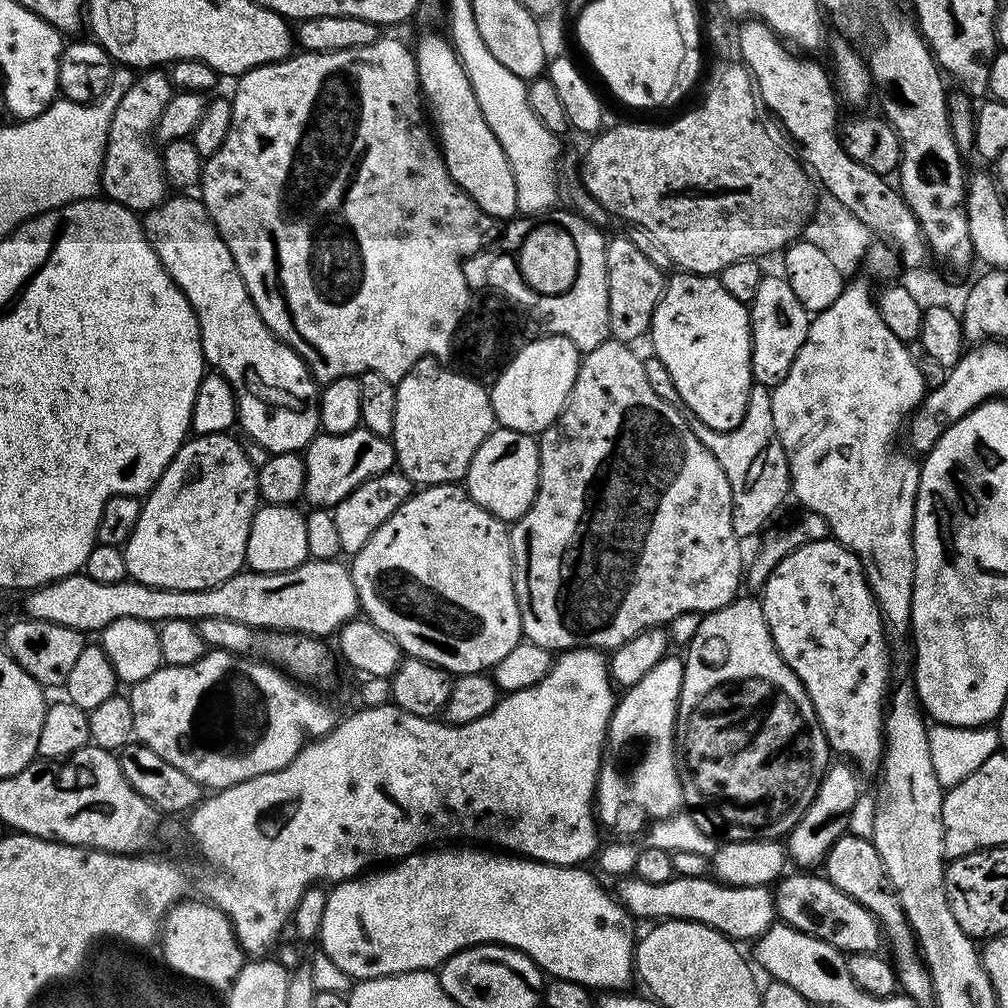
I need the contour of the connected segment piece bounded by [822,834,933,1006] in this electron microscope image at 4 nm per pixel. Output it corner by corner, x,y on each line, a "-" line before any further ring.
851,834
838,838
838,842
830,846
828,857
822,865
822,872
831,884
838,886
838,890
842,890
842,894
854,898
854,902
870,910
870,914
879,922
886,948
888,944
887,951
896,970
899,991
910,997
917,1006
931,1005
933,1003
932,979
920,955
916,935
912,933
910,922
902,910
902,902
896,897
896,891
888,881
886,866
882,866
882,858
871,839
867,836

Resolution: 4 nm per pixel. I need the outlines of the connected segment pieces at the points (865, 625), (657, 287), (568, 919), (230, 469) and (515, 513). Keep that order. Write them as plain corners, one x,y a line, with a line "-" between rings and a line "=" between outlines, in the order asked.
831,538
804,544
800,548
795,548
786,558
782,558
782,562
778,562
778,566
774,566
774,570
768,576
767,582
762,586
762,592
764,592
764,596
761,595
759,597
759,602
764,611
764,617
768,623
774,646
778,650
778,654
782,654
786,666
790,666
790,670
794,670
794,674
798,674
802,686
810,694
810,698
814,702
814,710
818,714
820,725
828,739
829,749
835,755
836,752
840,755
837,757
851,762
861,773
879,773
884,758
884,714
886,701
890,695
888,675
892,672
892,660
888,657
889,637
886,635
884,617
881,616
880,606
874,598
871,586
868,585
868,578
864,574
864,567
860,565
859,556
846,546
842,546
837,540
=
618,234
606,243
606,282
608,283
608,309
610,310
609,337
631,345
649,335
654,310
664,293
666,272
650,262
624,234
=
444,846
439,850
421,850
411,856
403,857
393,868
381,867
379,870
361,874
353,880
341,880
328,892
326,914
322,914
322,926
318,937
319,951
324,953
339,971
344,971
353,981
373,980
383,976
397,976
403,972
427,972
439,969
445,960
464,948
476,944
504,944
524,952
539,966
540,971
557,980
576,980
589,990
624,990
634,980
634,957
637,937
632,936
633,917
628,915
624,905
615,895
612,896
587,872
584,866
565,866
563,864
543,864
541,860
521,858
516,854
501,854
496,850
481,850
476,846
=
219,432
209,436
193,435
184,441
184,445
178,450
178,454
174,454
174,458
170,462
170,466
166,466
162,478
158,478
158,482
151,492
143,497
140,513
138,514
138,526
134,526
134,534
130,534
127,544
123,547
125,570
131,579
151,588
206,590
210,586
218,586
218,582
226,582
226,578
230,578
235,572
239,572
245,567
248,558
246,546
250,538
250,526
254,522
256,509
261,507
262,501
258,490
258,482
256,481
257,465
249,455
249,449
245,446
243,448
234,437
235,435
227,432
=
497,427
474,454
466,477
468,497
491,516
505,522
515,522
530,510
538,494
540,445
535,435

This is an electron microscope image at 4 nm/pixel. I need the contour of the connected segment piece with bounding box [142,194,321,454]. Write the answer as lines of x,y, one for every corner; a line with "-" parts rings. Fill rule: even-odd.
172,194
157,208
143,213
142,223
144,237
150,242
154,254
158,254
170,278
184,291
198,318
207,367
219,372
234,390
239,427
244,427
245,434
253,440
251,443
265,453
303,453
321,431
318,381
313,378
304,359
289,344
276,339
266,322
262,322
262,314
258,314
246,290
246,282
242,282
242,274
238,274
238,266
234,266
234,258
230,250
226,250
226,242
222,242
204,203
192,194

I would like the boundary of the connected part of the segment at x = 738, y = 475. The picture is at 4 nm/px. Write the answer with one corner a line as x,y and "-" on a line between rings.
655,358
644,360
646,378
650,378
650,386
654,386
654,394
670,406
680,409
682,418
690,430
704,443
705,448
718,458
722,470
726,470
726,478
730,482
732,491
732,521
734,522
734,534
741,538
752,536
776,511
780,503
790,496
790,477
788,475
788,459
784,453
782,442
774,430
774,410
772,409
772,393
763,388
761,384
753,383
752,393
748,396
746,414
740,425
729,432
710,430
694,410
684,407
682,398
670,378
666,374
666,366

